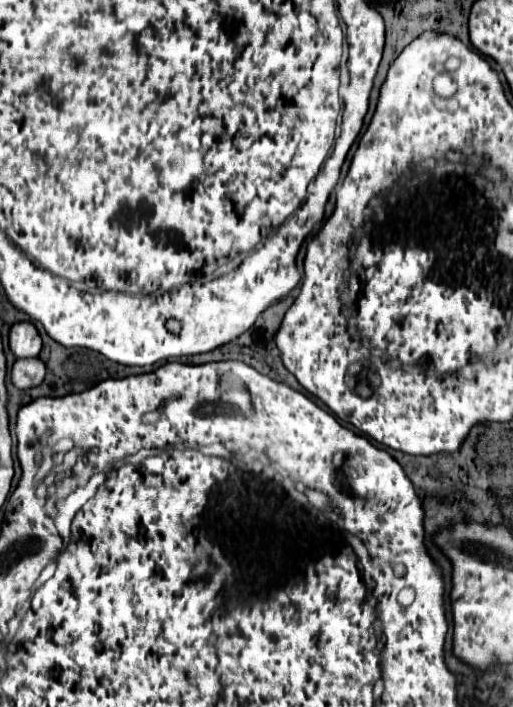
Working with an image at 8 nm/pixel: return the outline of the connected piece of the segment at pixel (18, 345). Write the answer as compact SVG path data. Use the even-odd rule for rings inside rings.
M17 322L11 326L9 346L17 358L33 358L41 352L41 336L31 322Z

